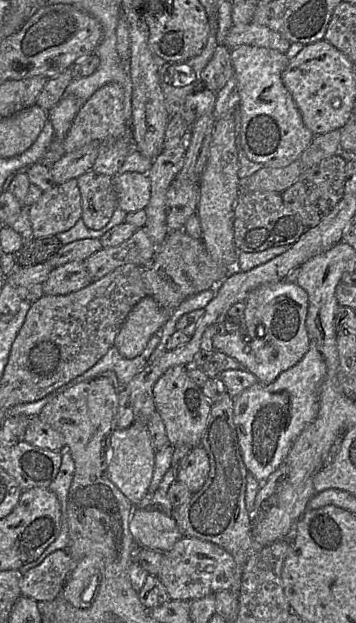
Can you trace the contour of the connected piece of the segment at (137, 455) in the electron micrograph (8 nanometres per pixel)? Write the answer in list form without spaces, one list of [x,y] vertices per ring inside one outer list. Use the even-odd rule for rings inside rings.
[[[134,422],[125,429],[116,428],[111,435],[108,475],[114,485],[135,506],[148,493],[154,472],[155,450],[146,424]]]

